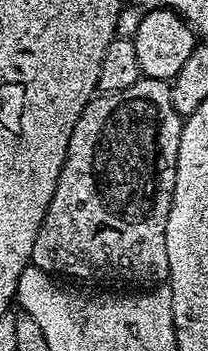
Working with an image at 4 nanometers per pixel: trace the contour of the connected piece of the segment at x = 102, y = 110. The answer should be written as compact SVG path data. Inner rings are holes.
M141 76L140 80L134 82L130 87L126 87L126 91L93 96L82 111L82 115L70 135L68 154L56 180L54 195L46 207L46 215L36 232L31 264L36 265L42 271L56 275L61 275L60 273L105 273L108 277L129 277L132 281L163 282L168 276L166 219L170 215L170 207L172 206L174 183L176 182L176 160L178 159L178 147L183 130L184 121L180 114L173 109L172 86L169 82Z

